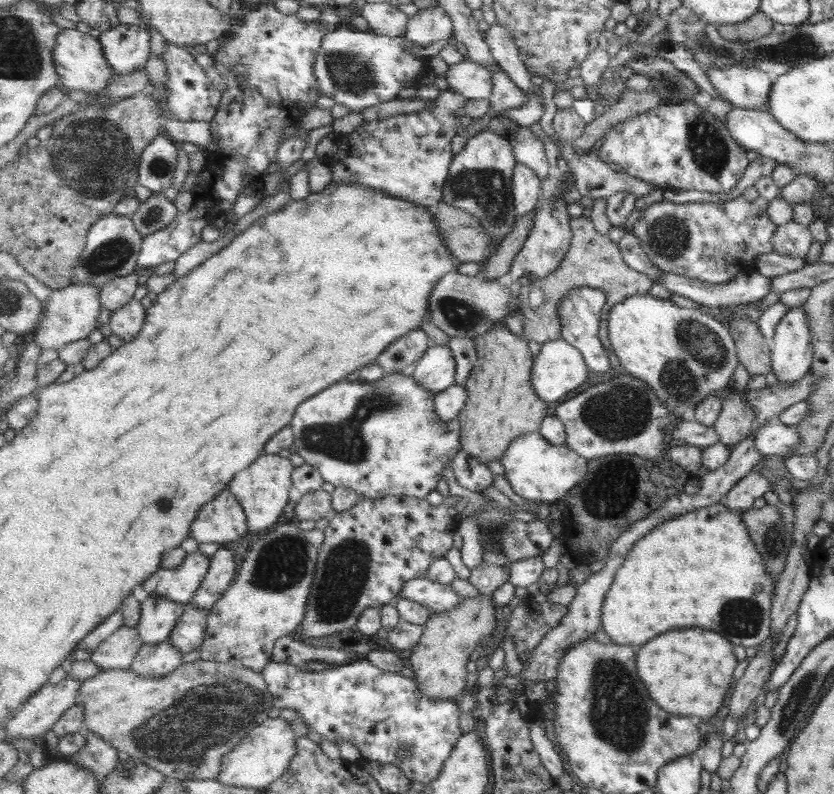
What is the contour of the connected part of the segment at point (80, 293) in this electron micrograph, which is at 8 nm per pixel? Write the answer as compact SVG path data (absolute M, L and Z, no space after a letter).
M74 284L69 287L55 290L52 298L45 302L44 319L40 322L35 340L44 350L57 350L64 348L71 342L89 339L95 330L100 328L100 312L102 312L102 288L96 288L92 284Z

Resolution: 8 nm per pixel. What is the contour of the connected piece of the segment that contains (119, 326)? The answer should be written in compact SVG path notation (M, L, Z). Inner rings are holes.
M134 299L130 304L112 312L111 330L130 343L141 334L147 319L148 310L140 300Z

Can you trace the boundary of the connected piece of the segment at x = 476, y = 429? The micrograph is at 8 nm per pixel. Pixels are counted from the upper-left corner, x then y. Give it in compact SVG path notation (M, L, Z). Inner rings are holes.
M496 323L494 329L480 335L475 341L480 350L479 359L466 387L469 393L469 404L459 417L462 424L463 451L476 456L483 464L490 461L502 462L510 445L514 444L520 436L541 431L550 414L550 404L539 396L537 388L534 387L533 372L537 356L530 348L529 338L514 334L506 323Z

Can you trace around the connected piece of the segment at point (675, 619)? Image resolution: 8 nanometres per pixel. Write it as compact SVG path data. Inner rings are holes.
M722 503L710 504L698 510L692 510L688 514L681 514L679 517L665 521L658 526L652 534L648 534L644 540L640 540L636 544L636 548L630 552L626 564L620 567L620 572L612 585L612 589L608 591L606 604L604 605L604 630L611 636L614 643L636 644L636 646L644 646L646 642L650 642L652 638L670 632L670 630L678 630L678 628L690 628L690 626L700 626L700 628L710 628L712 632L722 632L722 636L730 636L730 640L734 640L734 644L738 646L758 646L763 643L767 636L770 635L771 622L771 606L772 596L774 596L776 580L768 574L760 550L757 548L756 542L752 540L752 534L748 532L748 526L744 524L741 515L730 512L726 505Z

